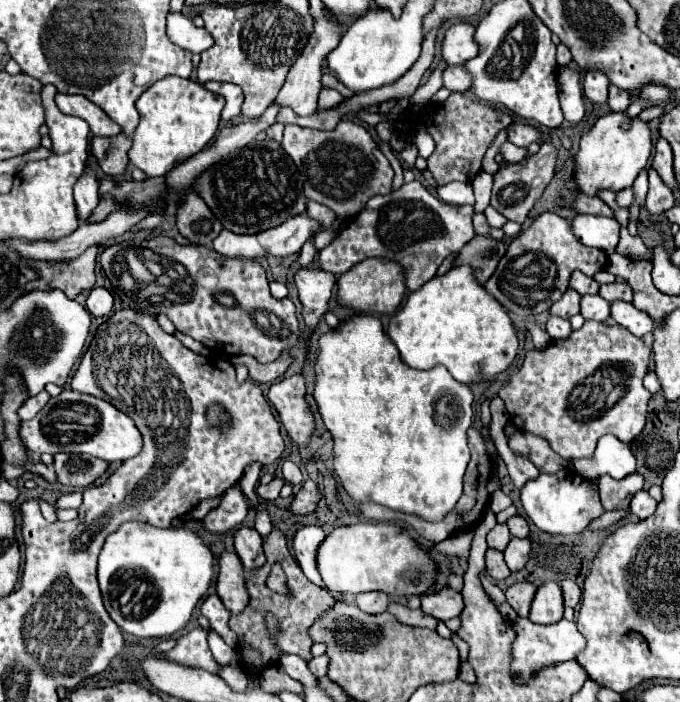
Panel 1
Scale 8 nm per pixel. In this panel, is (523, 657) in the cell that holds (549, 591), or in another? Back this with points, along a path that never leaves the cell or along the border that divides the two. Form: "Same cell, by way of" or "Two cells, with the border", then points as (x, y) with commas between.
Two cells, with the border (528, 617), (532, 622), (541, 625), (550, 625), (559, 622), (563, 619)

